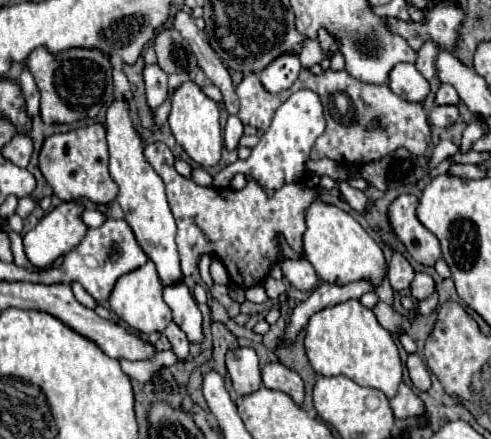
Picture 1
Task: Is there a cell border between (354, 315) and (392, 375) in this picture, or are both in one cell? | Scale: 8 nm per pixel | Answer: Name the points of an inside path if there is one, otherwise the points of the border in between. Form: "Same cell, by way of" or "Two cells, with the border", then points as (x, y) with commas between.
Same cell, by way of (377, 354), (380, 371)

